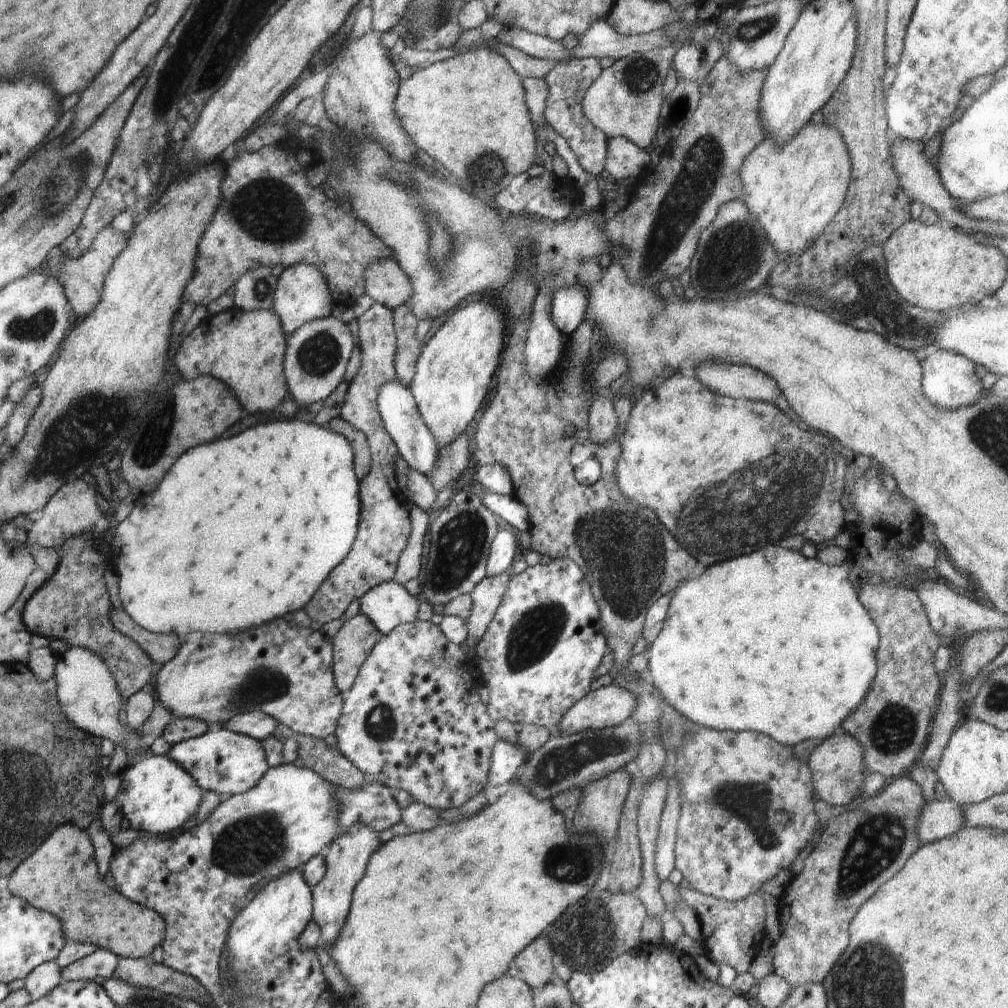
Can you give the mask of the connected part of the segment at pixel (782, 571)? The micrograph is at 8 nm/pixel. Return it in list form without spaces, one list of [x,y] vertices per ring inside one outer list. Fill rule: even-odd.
[[[766,546],[748,556],[734,558],[728,562],[717,562],[706,567],[700,576],[688,579],[682,586],[674,590],[669,602],[662,630],[656,640],[649,646],[649,669],[646,677],[675,709],[675,713],[683,714],[702,728],[721,731],[754,731],[767,734],[781,745],[794,747],[803,740],[824,740],[832,735],[834,728],[842,724],[866,696],[874,676],[876,676],[876,648],[878,648],[878,630],[872,622],[868,610],[860,602],[853,583],[850,581],[850,570],[856,566],[858,556],[849,555],[848,560],[840,566],[828,566],[818,559],[808,558],[800,551],[786,550],[782,546]],[[774,550],[776,560],[768,562],[766,552]]]

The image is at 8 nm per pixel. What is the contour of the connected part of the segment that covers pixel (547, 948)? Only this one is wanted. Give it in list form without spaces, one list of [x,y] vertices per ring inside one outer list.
[[[544,934],[536,937],[514,960],[519,968],[520,976],[533,990],[539,989],[552,980],[555,971],[552,966],[554,956],[550,939]]]

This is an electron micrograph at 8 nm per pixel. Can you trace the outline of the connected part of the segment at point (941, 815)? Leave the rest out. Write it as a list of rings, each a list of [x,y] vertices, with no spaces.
[[[933,800],[926,803],[916,825],[921,846],[954,834],[963,824],[961,808],[956,801]]]

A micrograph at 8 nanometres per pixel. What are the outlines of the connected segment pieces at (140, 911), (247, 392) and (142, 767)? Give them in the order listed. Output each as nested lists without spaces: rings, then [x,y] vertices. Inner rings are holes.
[[[72,823],[60,825],[19,868],[10,875],[8,894],[26,899],[33,907],[56,915],[64,926],[69,942],[96,944],[99,948],[108,949],[118,957],[137,959],[150,955],[156,944],[164,940],[164,920],[155,910],[144,908],[140,903],[132,902],[117,888],[108,887],[108,892],[102,892],[104,880],[98,874],[94,860],[94,846],[88,834]],[[96,894],[108,894],[108,898],[100,898]]]
[[[236,306],[220,314],[208,314],[183,340],[176,356],[178,370],[188,381],[202,375],[220,378],[233,392],[240,394],[240,402],[244,402],[248,412],[276,410],[290,395],[283,373],[287,338],[278,317],[274,310],[245,311]]]
[[[149,753],[126,766],[120,775],[122,782],[116,801],[132,829],[157,836],[178,830],[187,820],[196,817],[202,800],[201,786],[189,771],[184,772],[168,755]]]

